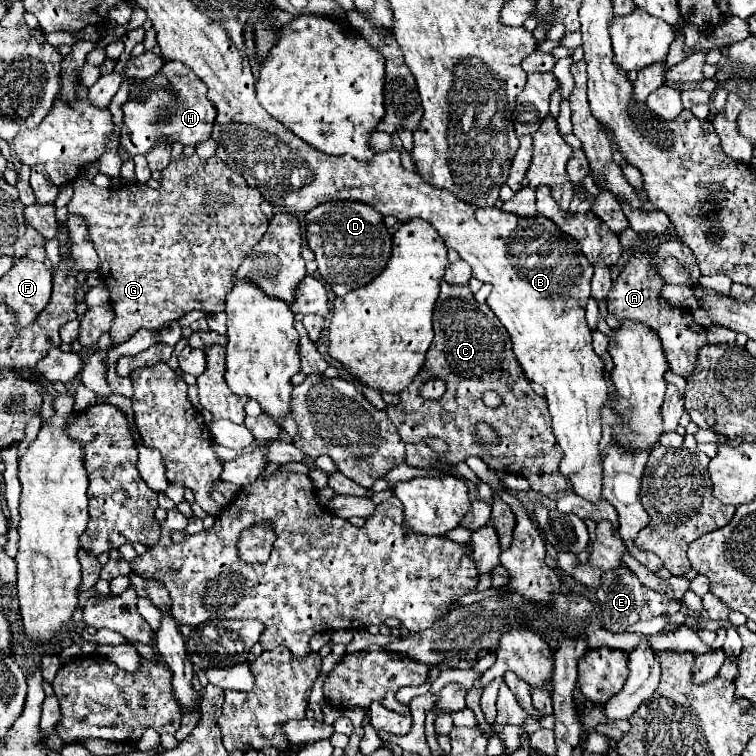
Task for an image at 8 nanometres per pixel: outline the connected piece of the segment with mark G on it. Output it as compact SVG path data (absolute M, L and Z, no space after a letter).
M196 153L192 157L180 155L170 160L162 174L173 175L174 181L162 177L160 189L150 189L136 181L116 189L100 189L82 175L72 181L74 195L68 201L68 213L82 217L88 225L90 239L100 257L100 275L110 291L110 303L114 309L114 321L108 331L112 343L106 349L96 349L84 361L80 373L82 383L98 397L102 397L104 403L108 403L106 399L112 395L106 383L108 351L126 343L140 329L160 333L164 325L180 319L190 311L224 311L224 295L234 285L234 271L240 267L248 251L264 237L268 227L268 219L260 209L260 191L250 187L242 175L230 171L228 165L218 157L200 159Z

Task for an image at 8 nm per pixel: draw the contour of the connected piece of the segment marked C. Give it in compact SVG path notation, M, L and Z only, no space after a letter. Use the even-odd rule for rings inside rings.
M440 283L440 295L438 301L434 305L434 309L438 313L434 313L434 331L436 337L432 341L432 347L426 353L426 361L424 367L420 369L420 373L414 377L414 381L410 383L410 387L406 391L400 393L400 405L398 407L388 407L388 419L394 423L394 427L398 429L398 435L402 437L402 441L406 443L406 463L410 467L432 467L438 461L442 463L460 463L470 455L480 457L490 469L494 471L506 471L506 473L518 473L522 477L528 479L530 487L542 495L552 495L552 493L562 493L568 489L568 479L564 475L560 475L558 463L562 459L562 451L560 445L556 443L556 437L552 435L552 427L550 427L550 419L548 419L548 409L544 405L544 397L536 395L530 387L530 381L526 381L524 371L520 371L520 365L516 363L516 357L512 355L512 343L508 339L508 333L504 331L502 323L496 319L496 315L492 313L492 309L484 303L480 305L470 287L458 287L458 285L448 285L448 283ZM430 377L440 377L448 391L440 401L428 401L422 399L418 395L418 389L430 379ZM494 389L500 397L502 397L502 405L496 409L490 409L482 403L482 395ZM478 423L488 423L494 431L498 431L498 443L496 445L482 445L476 437L476 425ZM426 437L440 437L444 439L450 449L446 453L436 453L432 449L428 449L422 441Z

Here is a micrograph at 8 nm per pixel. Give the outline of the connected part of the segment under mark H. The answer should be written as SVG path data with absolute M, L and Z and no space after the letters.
M168 61L160 69L164 75L168 75L172 83L172 91L176 93L176 99L168 95L168 91L160 91L160 95L152 95L152 99L146 101L128 101L124 111L124 125L120 131L120 145L126 153L134 155L146 155L148 147L156 143L156 139L172 139L172 143L180 141L182 145L196 145L206 139L210 139L212 125L216 119L216 109L206 97L206 85L180 61Z

